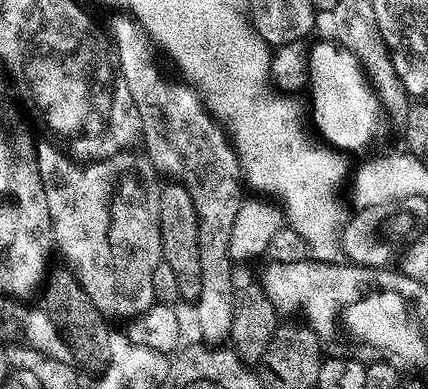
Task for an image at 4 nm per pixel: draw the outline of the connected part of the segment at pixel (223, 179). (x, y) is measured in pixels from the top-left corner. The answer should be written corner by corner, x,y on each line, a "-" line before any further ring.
129,20
126,26
113,22
109,30
113,33
115,65
122,82
129,89
133,109
143,119
144,125
145,122
149,125
149,130
142,129
139,134
140,141
145,141
144,153
153,161
158,175
179,183
189,193
199,216
199,272
203,275
203,289
199,292
195,309
200,341
205,344
224,343
231,332
235,293
235,260
229,254
231,228
243,201
243,179
237,153
233,151
233,143
225,127
209,113
201,95
184,81
172,82
161,75
157,58
153,55
154,43
136,20

